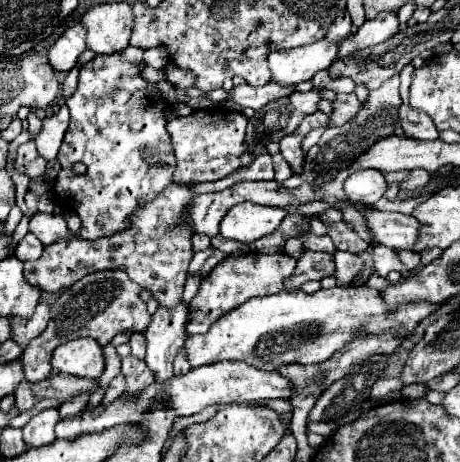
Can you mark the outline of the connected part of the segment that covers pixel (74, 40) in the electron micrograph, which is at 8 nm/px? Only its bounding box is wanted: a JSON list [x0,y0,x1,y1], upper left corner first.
[48,22,86,72]

